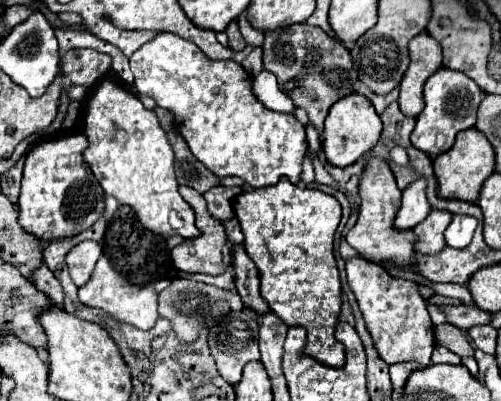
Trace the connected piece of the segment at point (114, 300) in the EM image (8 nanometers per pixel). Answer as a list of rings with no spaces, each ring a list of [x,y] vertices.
[[[102,255],[96,263],[96,269],[90,277],[90,281],[78,289],[78,299],[88,305],[88,307],[96,307],[96,309],[102,309],[106,313],[110,313],[114,319],[122,321],[122,323],[128,323],[128,325],[134,325],[142,331],[148,331],[154,327],[156,319],[158,319],[158,311],[156,311],[156,297],[158,293],[154,291],[152,285],[146,285],[146,287],[136,287],[132,283],[128,283],[118,271],[112,269],[110,261],[106,259],[106,255]]]

